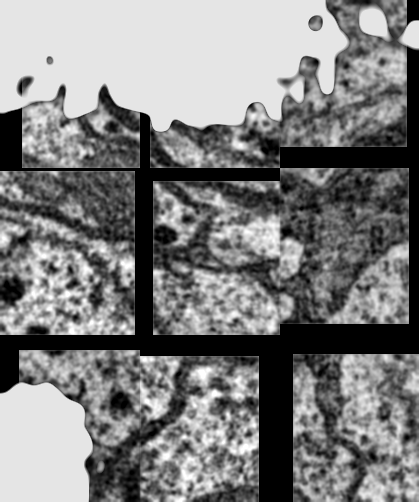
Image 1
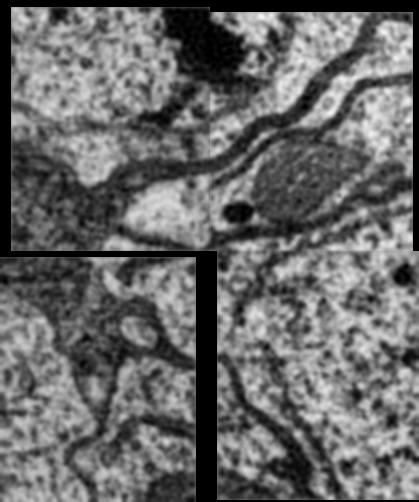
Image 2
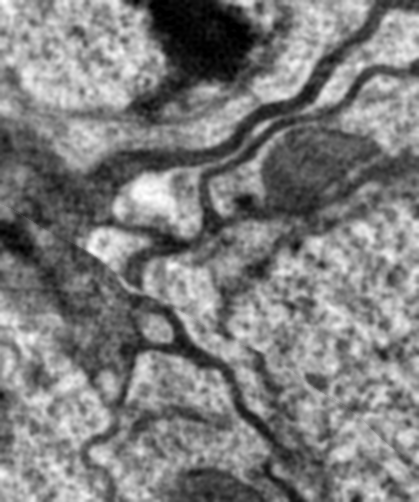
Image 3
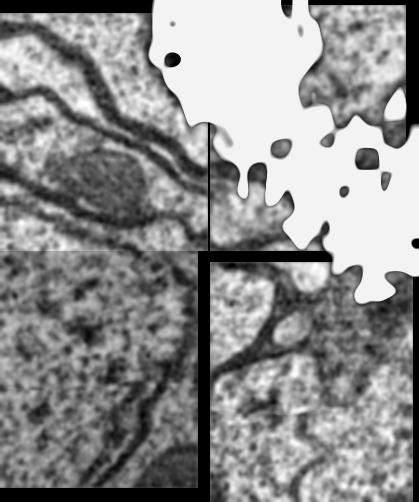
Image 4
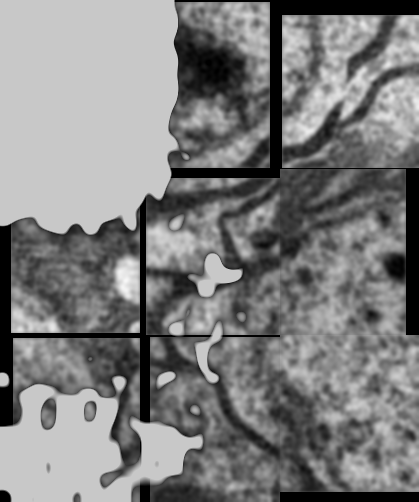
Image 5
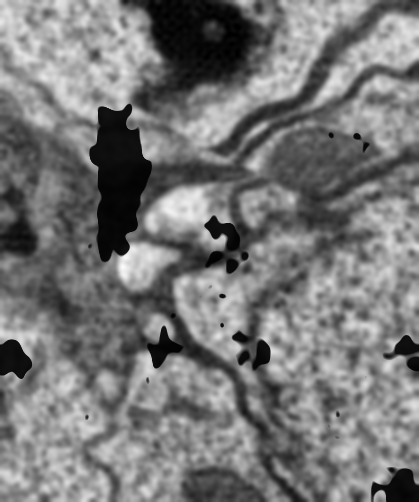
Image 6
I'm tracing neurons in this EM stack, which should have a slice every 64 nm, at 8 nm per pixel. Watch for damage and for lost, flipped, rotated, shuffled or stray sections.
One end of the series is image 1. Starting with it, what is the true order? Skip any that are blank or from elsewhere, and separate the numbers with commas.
1, 5, 2, 3, 6, 4

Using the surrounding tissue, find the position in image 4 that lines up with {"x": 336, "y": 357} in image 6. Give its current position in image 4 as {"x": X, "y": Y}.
{"x": 105, "y": 335}

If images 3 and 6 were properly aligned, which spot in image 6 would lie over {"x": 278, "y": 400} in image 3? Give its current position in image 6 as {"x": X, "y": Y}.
{"x": 280, "y": 399}

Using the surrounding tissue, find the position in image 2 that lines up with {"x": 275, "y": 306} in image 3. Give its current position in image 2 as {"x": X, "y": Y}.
{"x": 283, "y": 306}

